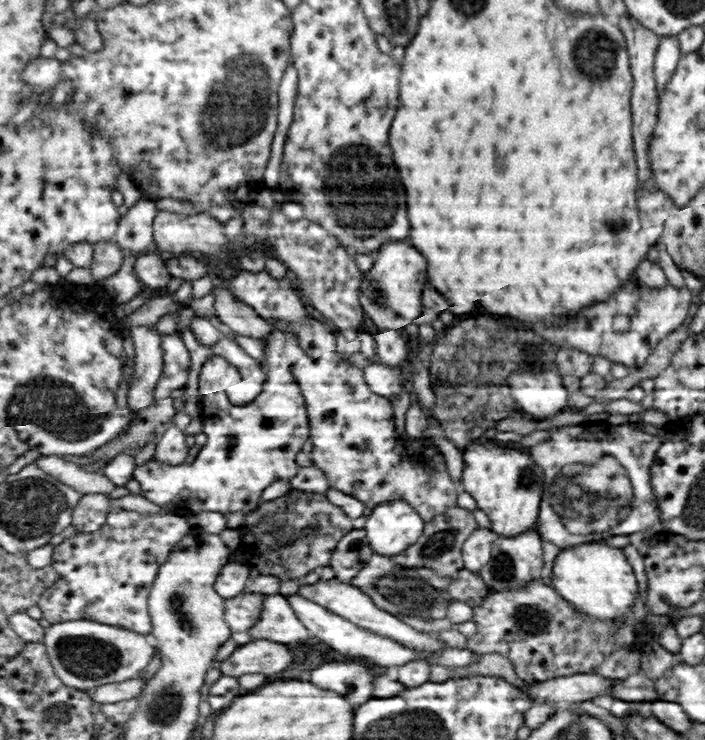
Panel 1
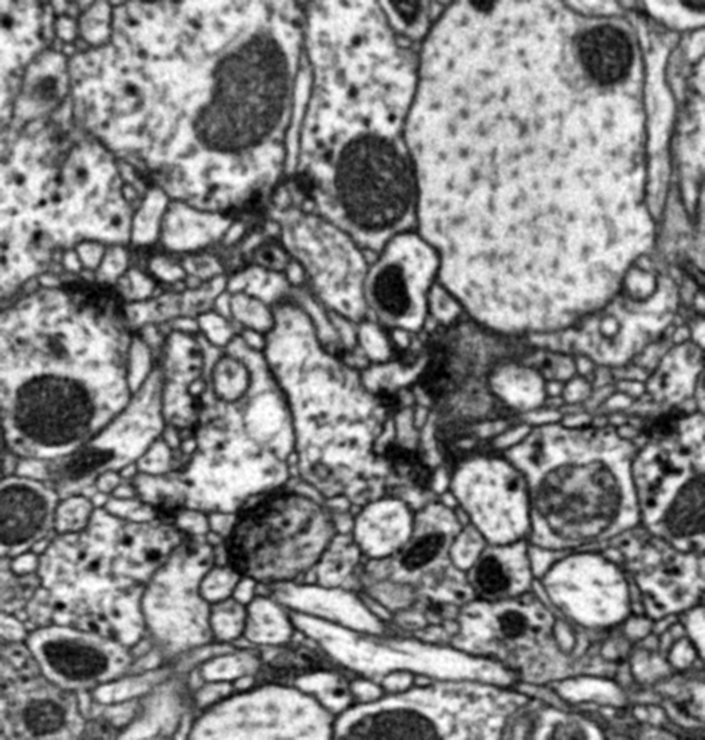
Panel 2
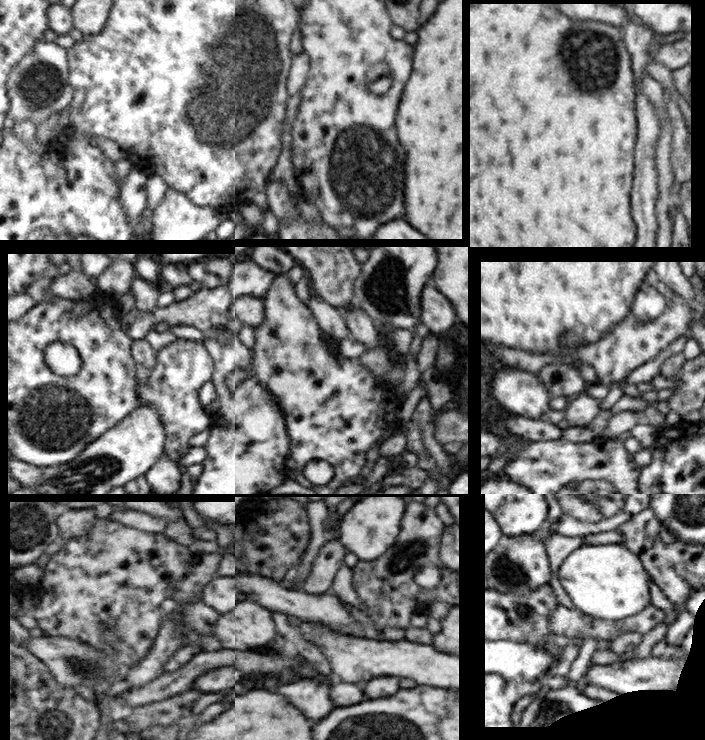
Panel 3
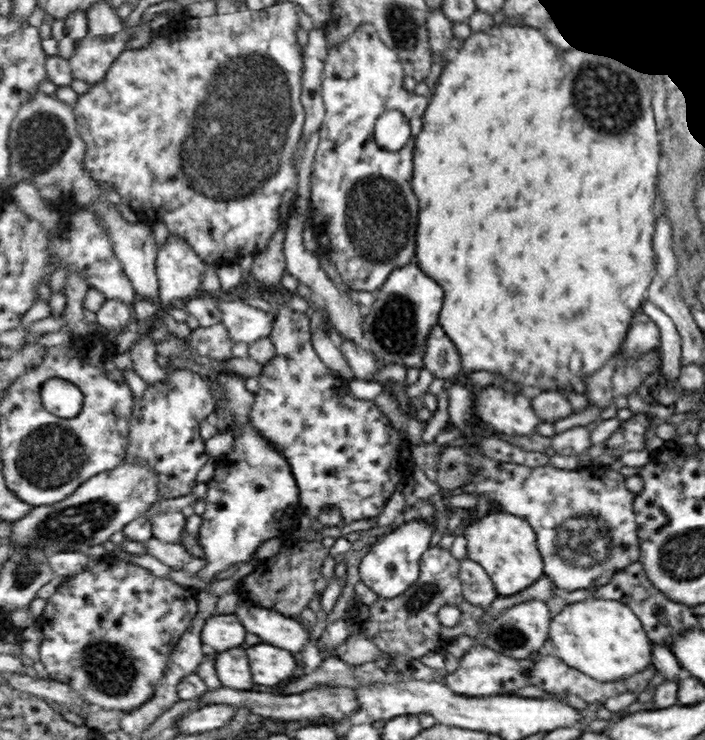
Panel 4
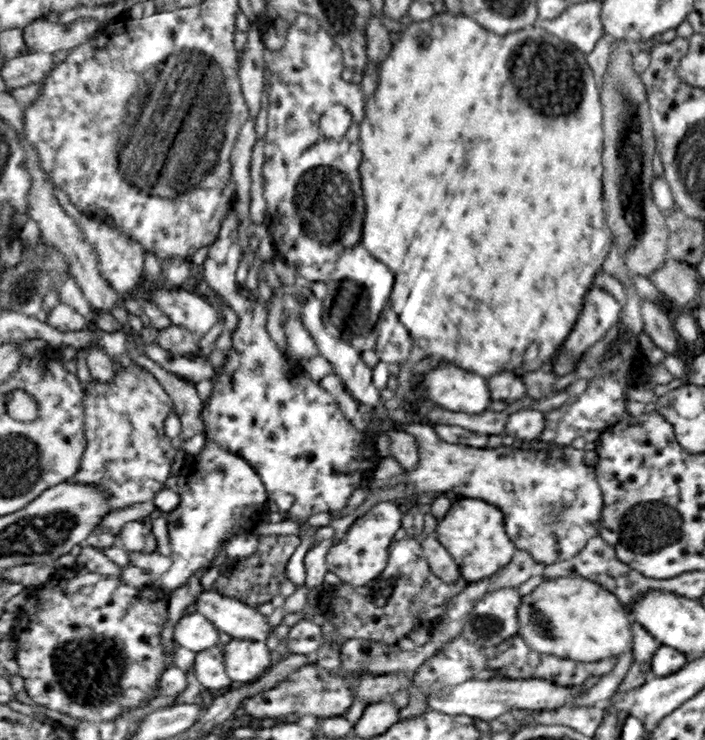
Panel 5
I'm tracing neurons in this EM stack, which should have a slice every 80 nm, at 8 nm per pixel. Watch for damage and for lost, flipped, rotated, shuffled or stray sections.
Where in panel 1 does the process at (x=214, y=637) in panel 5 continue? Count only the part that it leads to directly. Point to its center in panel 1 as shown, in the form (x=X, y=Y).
(x=232, y=582)

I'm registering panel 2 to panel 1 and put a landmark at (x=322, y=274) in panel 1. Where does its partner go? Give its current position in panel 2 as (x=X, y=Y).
(x=334, y=271)

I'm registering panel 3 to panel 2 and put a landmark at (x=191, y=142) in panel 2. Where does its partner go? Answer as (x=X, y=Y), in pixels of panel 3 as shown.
(x=191, y=135)

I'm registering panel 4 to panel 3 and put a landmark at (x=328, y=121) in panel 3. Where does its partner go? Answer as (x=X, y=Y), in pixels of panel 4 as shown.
(x=341, y=173)

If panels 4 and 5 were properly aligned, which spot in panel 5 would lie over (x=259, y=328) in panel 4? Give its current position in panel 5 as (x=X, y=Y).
(x=214, y=325)

